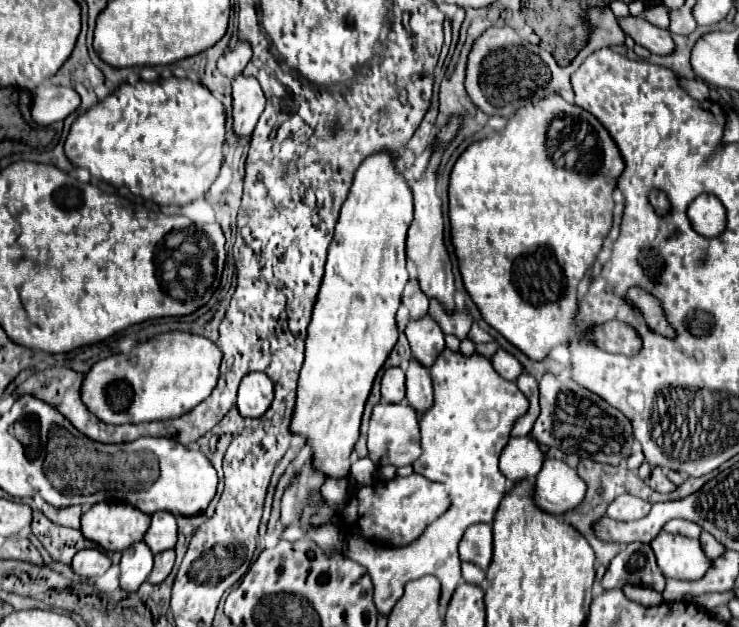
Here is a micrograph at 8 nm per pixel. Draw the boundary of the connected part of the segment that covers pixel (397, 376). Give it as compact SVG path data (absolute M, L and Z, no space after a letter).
M390 367L382 377L382 397L388 403L400 403L406 395L404 387L404 371L400 367Z

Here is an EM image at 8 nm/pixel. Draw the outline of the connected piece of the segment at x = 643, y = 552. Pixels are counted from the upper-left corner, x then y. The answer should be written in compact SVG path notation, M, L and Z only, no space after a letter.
M628 543L624 549L612 559L606 575L600 581L600 587L606 589L622 589L624 585L640 585L664 591L664 575L660 573L654 551L650 551L648 543Z

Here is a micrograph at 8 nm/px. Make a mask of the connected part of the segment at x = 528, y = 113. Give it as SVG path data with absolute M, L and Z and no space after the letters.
M550 95L546 97L542 103L530 103L530 107L522 107L522 111L518 111L518 115L514 115L506 129L482 139L474 145L470 145L460 159L456 161L452 175L450 175L450 189L448 189L448 197L450 197L450 225L452 225L452 243L456 249L456 257L460 263L460 273L464 279L464 287L470 293L470 297L474 299L474 303L478 305L484 321L488 325L492 325L496 331L500 331L512 345L516 345L522 353L526 353L530 359L534 361L542 361L552 347L556 345L566 345L570 341L582 341L584 329L578 327L576 313L578 313L578 281L586 275L586 271L592 267L592 263L596 261L604 239L608 237L610 229L612 229L612 209L614 209L614 199L612 193L618 185L618 177L624 171L624 159L616 147L616 143L612 141L610 133L604 129L604 125L588 111L584 111L578 105L570 105L566 103L560 95Z

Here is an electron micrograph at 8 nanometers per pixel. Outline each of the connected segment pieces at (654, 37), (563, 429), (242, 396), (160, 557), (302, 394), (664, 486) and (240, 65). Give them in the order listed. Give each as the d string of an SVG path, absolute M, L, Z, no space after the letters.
M634 15L620 17L618 25L626 35L630 35L636 41L636 45L646 47L650 53L672 53L674 51L674 41L670 33L666 29L660 29L648 23L642 17L634 17Z
M544 373L540 379L540 409L540 417L530 431L538 443L598 463L622 463L632 453L634 435L630 421L602 397L572 379L558 381L556 375Z
M250 373L238 389L238 411L242 417L262 417L274 397L274 387L264 373Z
M170 549L170 551L162 551L162 553L154 555L154 569L152 569L148 581L150 581L152 585L162 583L162 581L170 575L172 567L174 567L174 549Z
M376 153L358 167L352 189L342 205L334 239L328 249L326 273L314 303L312 321L308 325L306 359L298 379L298 399L294 409L292 431L312 443L312 457L318 471L328 477L346 477L350 471L350 451L358 441L360 419L364 403L370 395L372 383L392 347L398 341L396 311L400 307L402 291L408 283L406 269L406 233L412 223L412 195L410 187L396 173L394 161L388 153Z
M652 467L652 473L648 477L648 485L658 493L670 493L672 489L676 489L676 485L672 481L668 481L668 477L656 467Z
M240 43L234 51L226 51L220 59L218 59L218 71L222 75L226 75L228 79L240 75L246 67L246 63L250 61L250 45L248 43Z

